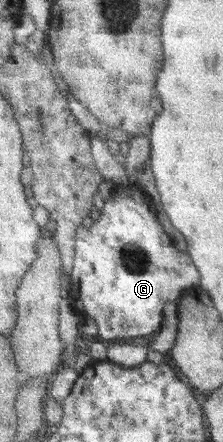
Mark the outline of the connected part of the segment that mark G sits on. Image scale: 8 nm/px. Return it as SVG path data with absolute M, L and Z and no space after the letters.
M134 196L121 201L108 199L99 219L89 228L78 230L75 263L70 275L70 297L77 303L83 318L93 319L97 323L99 340L110 344L158 332L165 305L177 304L187 289L201 286L201 273L193 265L191 255L179 251L171 239L157 221L157 213L151 209L151 205Z

